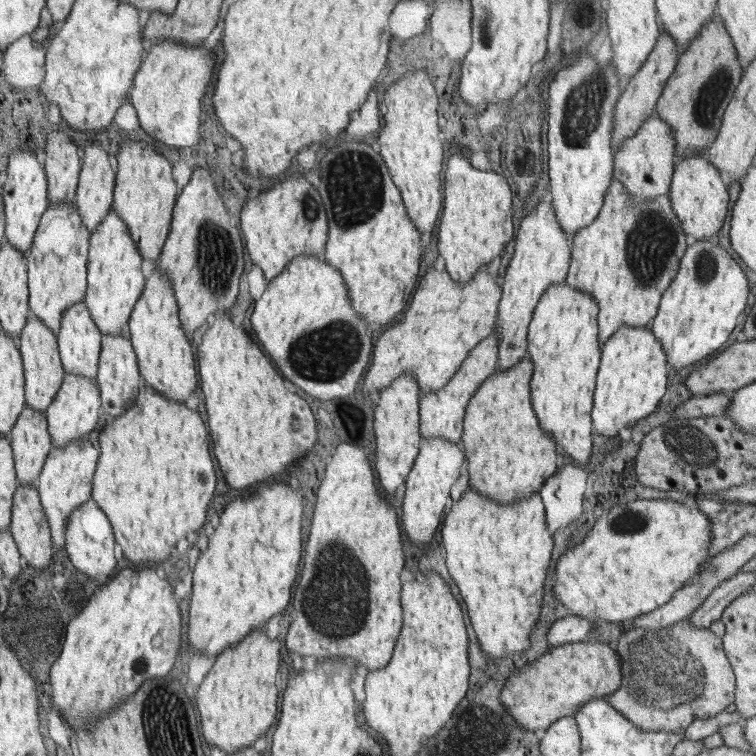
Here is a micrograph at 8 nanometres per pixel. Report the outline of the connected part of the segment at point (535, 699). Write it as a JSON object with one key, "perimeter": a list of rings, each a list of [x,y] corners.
{"perimeter":[[[594,637],[558,645],[508,678],[502,690],[502,704],[522,728],[541,733],[562,717],[574,717],[588,702],[607,697],[621,688],[620,662],[616,649]]]}

